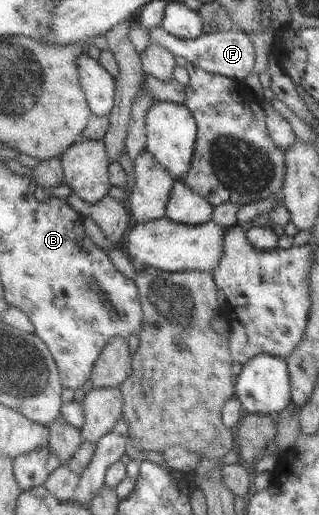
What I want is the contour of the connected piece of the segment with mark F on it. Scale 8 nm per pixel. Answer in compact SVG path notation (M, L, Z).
M162 25L158 27L148 27L150 42L156 42L164 48L168 48L172 54L182 56L190 63L208 70L214 74L222 74L230 78L237 78L244 81L244 78L250 76L256 64L256 50L252 44L252 38L248 33L242 30L228 30L222 32L213 32L202 34L195 39L180 38L166 30Z

